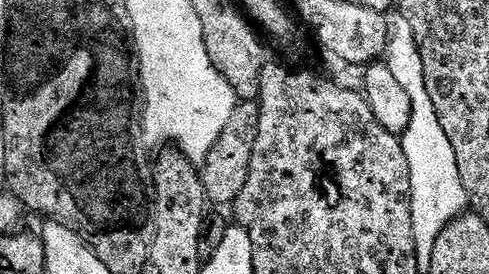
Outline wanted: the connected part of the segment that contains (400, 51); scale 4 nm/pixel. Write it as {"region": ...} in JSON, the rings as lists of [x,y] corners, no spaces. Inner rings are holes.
{"region":[[[403,17],[393,18],[390,23],[388,33],[388,50],[386,52],[386,64],[390,71],[394,73],[394,79],[406,89],[406,94],[410,97],[410,109],[408,128],[402,134],[404,152],[406,161],[410,165],[410,189],[412,190],[412,202],[415,204],[412,208],[412,228],[414,237],[417,241],[431,241],[437,239],[440,230],[444,228],[445,223],[449,222],[448,207],[456,203],[458,199],[458,180],[455,170],[450,169],[450,148],[448,138],[438,121],[438,113],[434,113],[434,101],[430,101],[430,93],[426,93],[424,84],[424,74],[422,73],[422,57],[418,53],[418,45],[414,41],[414,33],[410,29],[408,22]]]}

